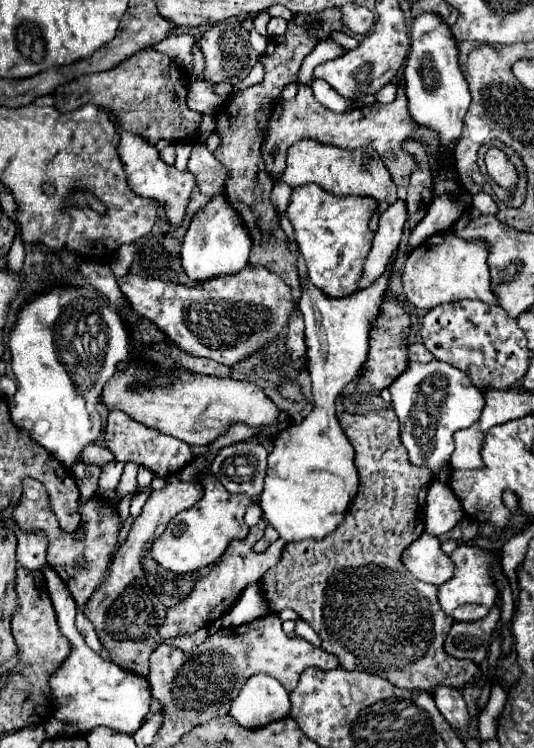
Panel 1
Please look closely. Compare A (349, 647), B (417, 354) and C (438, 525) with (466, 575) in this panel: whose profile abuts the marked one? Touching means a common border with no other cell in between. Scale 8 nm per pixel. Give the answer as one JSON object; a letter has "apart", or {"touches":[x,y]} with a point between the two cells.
{"A":{"touches":[440,607]},"B":"apart","C":"apart"}

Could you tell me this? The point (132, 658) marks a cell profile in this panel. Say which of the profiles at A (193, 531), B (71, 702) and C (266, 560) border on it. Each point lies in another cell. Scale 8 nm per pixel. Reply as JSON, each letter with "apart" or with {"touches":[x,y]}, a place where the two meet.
{"A":{"touches":[178,513]},"B":{"touches":[126,669]},"C":{"touches":[159,626]}}

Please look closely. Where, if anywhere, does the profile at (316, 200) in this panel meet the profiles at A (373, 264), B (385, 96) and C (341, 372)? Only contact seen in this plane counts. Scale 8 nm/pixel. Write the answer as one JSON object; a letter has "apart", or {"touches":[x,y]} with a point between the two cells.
{"A":{"touches":[364,261]},"B":"apart","C":{"touches":[327,294]}}

